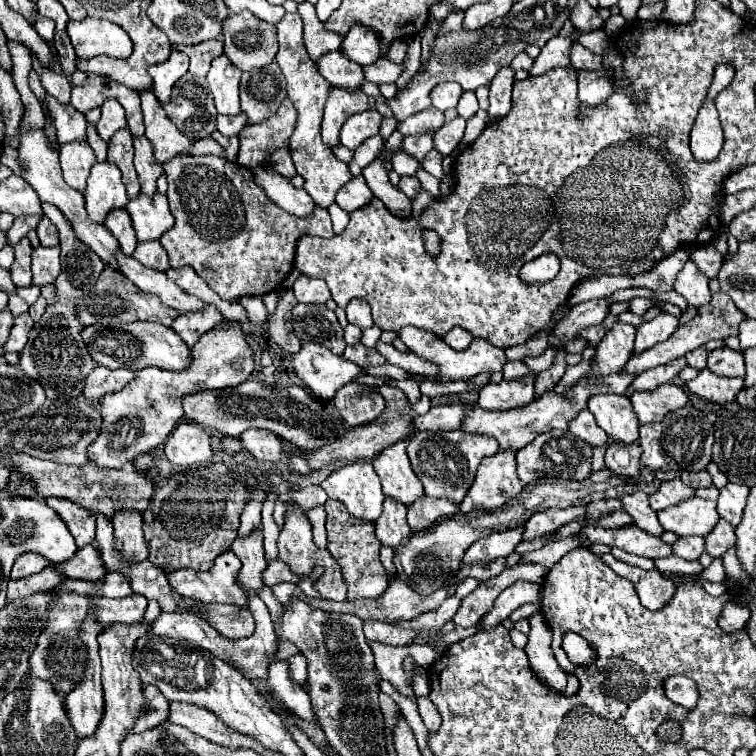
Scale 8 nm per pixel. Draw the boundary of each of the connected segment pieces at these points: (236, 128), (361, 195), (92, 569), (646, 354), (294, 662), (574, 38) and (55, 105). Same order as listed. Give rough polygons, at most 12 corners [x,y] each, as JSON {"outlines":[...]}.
{"outlines":[[[246,115],[216,117],[218,131],[226,137],[246,127]],[[352,177],[338,193],[336,205],[354,211],[372,199],[364,177]],[[90,543],[60,563],[62,575],[98,581],[108,573]],[[726,293],[680,325],[670,339],[626,363],[642,373],[710,339],[738,335],[742,311]],[[298,653],[290,661],[296,683],[306,685],[306,657]],[[582,31],[556,35],[542,47],[530,75],[570,67],[570,49]],[[46,97],[58,143],[86,143],[86,117]]]}

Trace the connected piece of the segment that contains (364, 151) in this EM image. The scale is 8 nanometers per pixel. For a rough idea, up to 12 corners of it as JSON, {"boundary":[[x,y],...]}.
{"boundary":[[380,135],[366,139],[354,151],[348,165],[352,175],[362,169],[378,157],[384,139]]}

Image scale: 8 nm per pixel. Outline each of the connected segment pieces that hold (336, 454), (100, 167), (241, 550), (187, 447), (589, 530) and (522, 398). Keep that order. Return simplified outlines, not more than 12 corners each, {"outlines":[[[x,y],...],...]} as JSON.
{"outlines":[[[378,387],[382,417],[306,455],[312,469],[372,459],[414,433],[414,411],[398,387]],[[116,165],[92,167],[84,191],[86,211],[104,223],[128,203]],[[262,529],[232,543],[242,561],[238,583],[258,591],[266,569]],[[180,421],[166,441],[174,465],[212,461],[210,435]],[[636,525],[584,527],[588,543],[604,543],[648,559],[672,547]],[[536,373],[479,391],[482,409],[514,409],[534,399]]]}

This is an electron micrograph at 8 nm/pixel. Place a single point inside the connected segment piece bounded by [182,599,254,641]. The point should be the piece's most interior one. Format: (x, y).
(234, 623)

